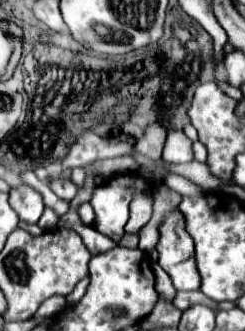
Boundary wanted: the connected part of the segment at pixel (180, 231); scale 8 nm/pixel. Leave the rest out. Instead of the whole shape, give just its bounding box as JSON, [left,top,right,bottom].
[158,208,200,290]

